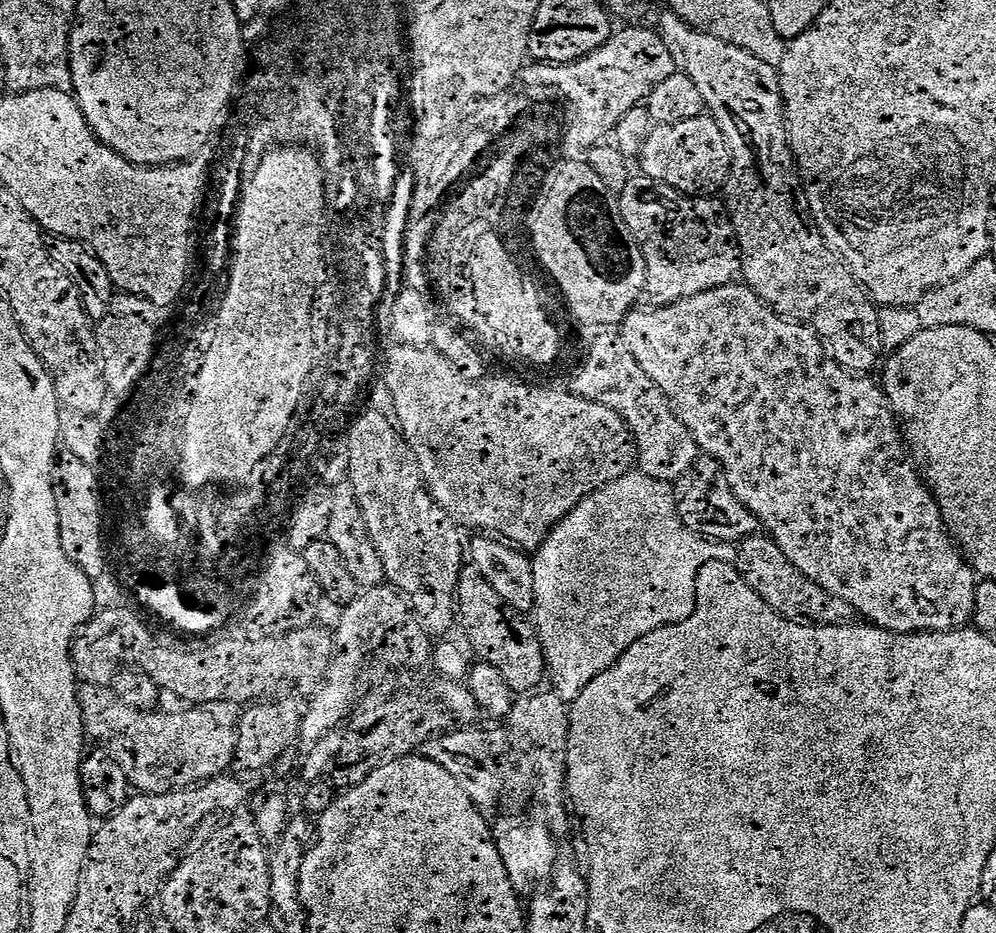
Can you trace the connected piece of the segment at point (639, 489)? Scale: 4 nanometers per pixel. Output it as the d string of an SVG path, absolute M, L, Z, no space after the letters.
M643 470L627 472L625 476L602 486L597 492L592 492L582 502L578 502L578 506L574 506L570 510L570 514L566 514L566 518L562 518L552 527L550 535L540 543L532 556L534 595L536 596L534 613L536 612L535 619L548 643L547 659L550 661L551 667L552 664L556 667L556 672L564 679L566 687L573 688L573 690L585 688L598 674L602 674L611 664L618 662L620 655L630 646L634 646L634 642L638 642L646 634L658 630L666 624L676 624L680 620L685 620L695 610L698 574L704 563L721 555L721 545L708 538L703 540L698 533L691 532L691 530L692 528L685 523L676 508L676 494L673 485L667 480L647 476Z

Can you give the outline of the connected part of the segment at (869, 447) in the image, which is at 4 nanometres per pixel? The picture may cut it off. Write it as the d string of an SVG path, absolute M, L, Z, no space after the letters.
M743 282L720 285L693 297L682 297L670 304L649 307L633 308L622 321L622 335L626 346L630 346L630 354L638 358L638 366L642 366L649 378L664 391L679 414L680 421L692 431L701 453L719 462L726 480L728 476L731 495L749 508L763 527L764 524L768 527L765 528L767 535L775 540L786 558L790 558L790 562L802 570L802 574L818 582L822 590L845 600L849 609L856 611L857 608L864 615L861 617L877 628L888 628L892 632L949 632L965 627L971 621L978 577L944 527L938 502L920 476L904 443L904 433L900 431L897 418L888 404L888 395L877 381L875 384L871 380L871 375L849 372L832 359L815 328L780 316Z

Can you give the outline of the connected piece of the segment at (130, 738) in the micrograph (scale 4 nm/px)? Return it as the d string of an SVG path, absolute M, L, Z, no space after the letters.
M92 686L82 696L85 719L89 725L101 728L126 755L132 759L130 780L141 793L171 792L174 786L191 786L201 780L213 780L215 776L225 775L236 760L236 743L240 737L237 711L228 702L204 702L201 708L188 708L185 712L160 712L135 708L123 701L111 687Z

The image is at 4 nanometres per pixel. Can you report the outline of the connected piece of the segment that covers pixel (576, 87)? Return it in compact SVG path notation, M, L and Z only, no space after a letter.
M624 28L617 31L598 50L594 50L581 60L575 60L574 66L569 68L562 64L562 70L557 72L556 79L562 84L568 100L572 101L572 107L568 112L570 130L568 131L568 153L588 153L593 147L607 141L608 135L615 133L623 120L629 119L629 113L639 109L648 99L648 95L658 86L658 82L666 82L670 74L678 71L676 59L672 56L672 50L660 37L659 31L648 28Z

